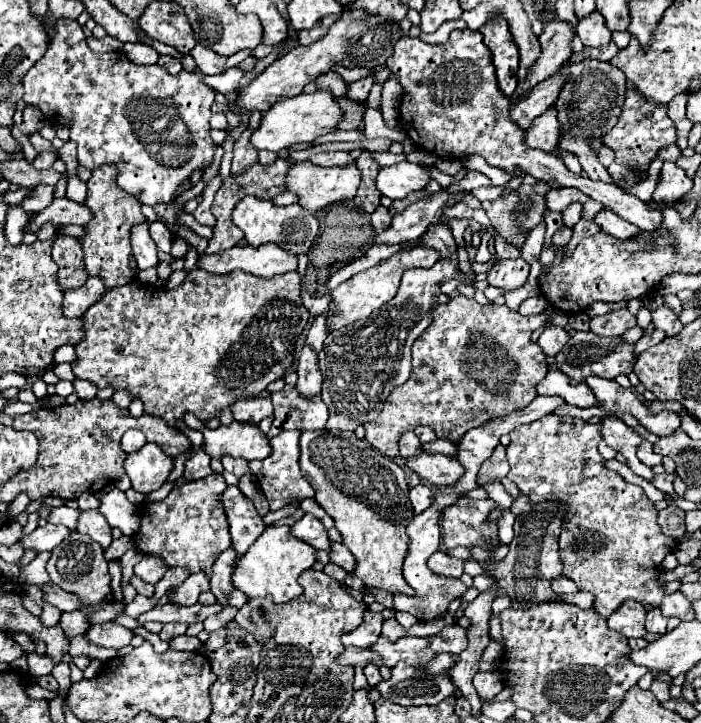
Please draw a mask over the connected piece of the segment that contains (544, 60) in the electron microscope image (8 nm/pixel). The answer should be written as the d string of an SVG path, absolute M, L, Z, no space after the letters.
M557 18L543 28L543 34L539 36L539 42L541 42L539 60L535 60L535 64L527 70L527 78L519 80L511 100L515 96L527 96L527 92L531 92L531 88L535 88L535 84L551 78L555 72L559 72L559 68L565 64L565 60L573 54L573 50L571 50L573 36L575 36L575 32L573 32L571 24L559 22Z

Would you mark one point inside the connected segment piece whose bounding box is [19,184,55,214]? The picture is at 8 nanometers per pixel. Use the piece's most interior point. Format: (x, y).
(38, 199)

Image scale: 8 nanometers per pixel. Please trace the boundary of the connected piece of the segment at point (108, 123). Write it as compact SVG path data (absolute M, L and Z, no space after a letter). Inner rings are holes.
M55 20L53 22L53 38L49 40L49 48L45 52L45 56L33 64L33 68L23 76L23 100L25 104L29 106L37 106L43 116L47 118L47 122L57 122L57 124L63 124L63 126L69 126L71 130L71 140L77 144L77 160L81 166L89 168L89 170L95 170L103 164L113 164L117 166L117 184L121 190L129 192L131 196L135 196L141 204L149 204L149 206L155 206L159 202L169 202L175 194L175 190L179 188L179 184L183 180L187 180L191 176L193 170L201 170L205 164L209 164L213 160L213 140L209 136L209 118L211 118L211 104L213 104L213 90L209 86L205 86L201 82L203 74L201 72L179 72L177 76L169 76L161 66L153 64L153 66L137 66L133 64L123 52L111 52L111 54L95 54L91 52L91 48L87 46L85 42L85 34L83 34L83 28L77 24L77 20Z

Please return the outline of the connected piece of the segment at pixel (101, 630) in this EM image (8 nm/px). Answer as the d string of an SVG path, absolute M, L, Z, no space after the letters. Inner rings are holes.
M107 622L107 624L97 624L97 626L91 626L87 630L87 638L91 642L95 642L97 646L103 646L103 648L123 648L131 642L133 638L133 630L127 630L125 626L119 626L115 622Z

